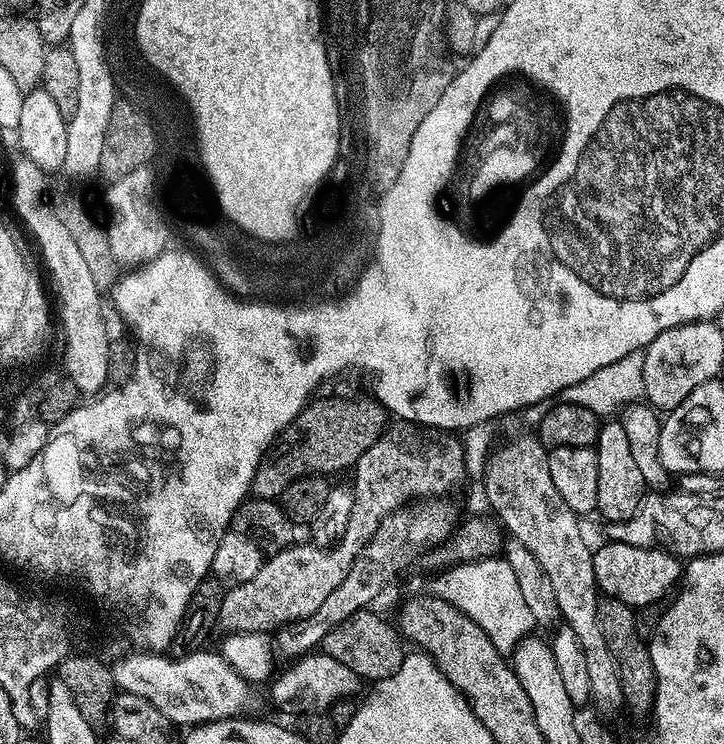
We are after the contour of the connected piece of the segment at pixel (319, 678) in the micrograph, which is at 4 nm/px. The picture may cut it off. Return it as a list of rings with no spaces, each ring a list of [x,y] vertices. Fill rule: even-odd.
[[[315,650],[293,659],[292,664],[285,672],[277,671],[274,679],[271,681],[272,687],[272,704],[280,712],[296,712],[295,714],[303,714],[305,712],[323,712],[327,713],[332,704],[348,697],[355,697],[355,692],[362,687],[362,681],[358,674],[354,674],[354,670],[350,670],[350,666],[342,666],[342,662],[338,662],[338,658],[330,658],[323,650]]]

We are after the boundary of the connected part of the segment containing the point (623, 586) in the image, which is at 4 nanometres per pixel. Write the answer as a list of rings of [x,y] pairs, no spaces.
[[[618,541],[604,542],[601,548],[597,547],[593,551],[592,557],[597,589],[605,597],[626,602],[633,610],[641,610],[640,608],[648,608],[651,604],[658,603],[682,580],[681,558],[664,548],[643,548]]]

